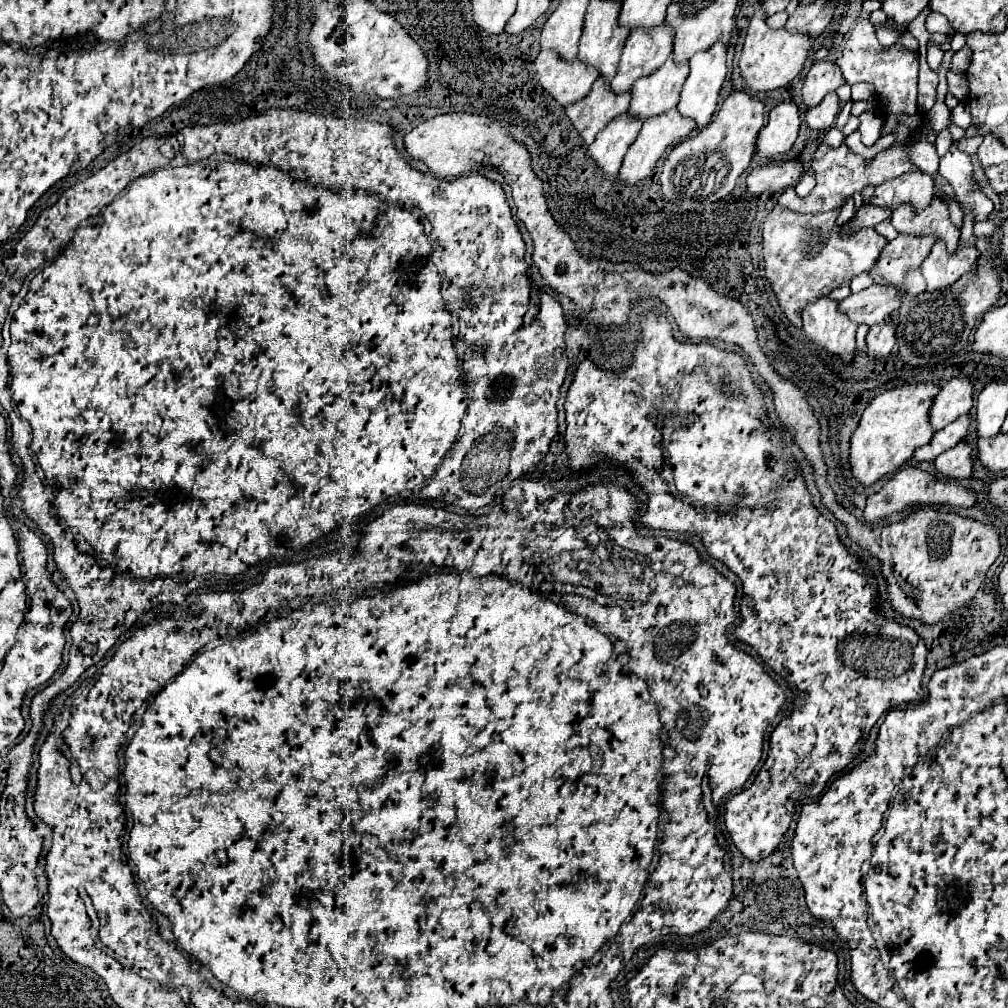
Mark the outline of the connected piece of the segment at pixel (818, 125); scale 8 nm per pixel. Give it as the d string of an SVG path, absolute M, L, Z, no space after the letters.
M829 92L821 104L807 110L805 114L807 126L813 130L829 130L835 124L837 112L839 112L839 98L835 92Z

